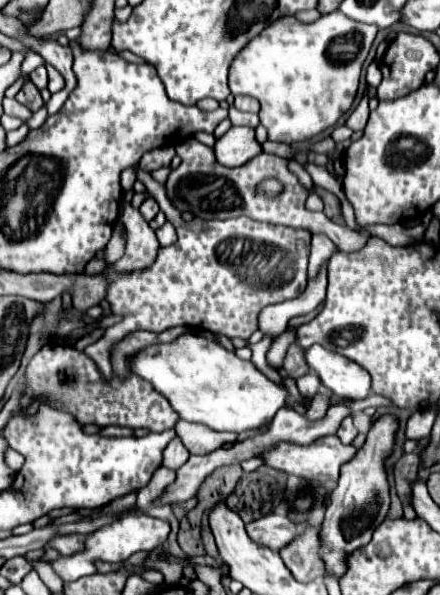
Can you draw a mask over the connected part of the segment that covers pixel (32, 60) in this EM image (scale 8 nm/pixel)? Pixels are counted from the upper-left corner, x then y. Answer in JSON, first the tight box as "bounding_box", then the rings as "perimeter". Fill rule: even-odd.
{"bounding_box":[21,51,45,75],"perimeter":[[[27,51],[25,61],[23,61],[23,65],[21,65],[21,75],[29,75],[31,71],[35,71],[35,69],[41,67],[41,65],[45,65],[45,61],[39,59],[39,55],[37,55],[35,51]]]}

